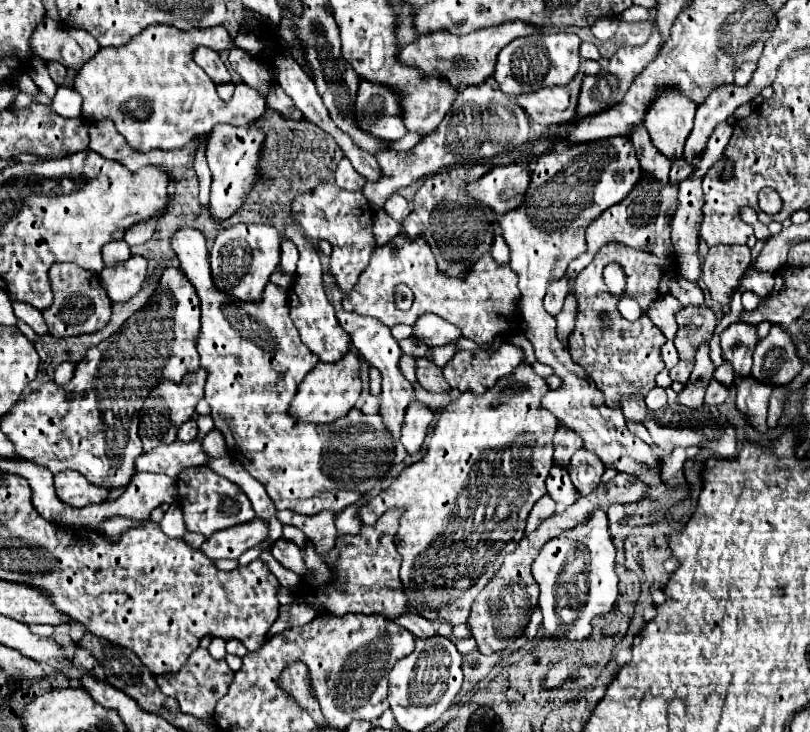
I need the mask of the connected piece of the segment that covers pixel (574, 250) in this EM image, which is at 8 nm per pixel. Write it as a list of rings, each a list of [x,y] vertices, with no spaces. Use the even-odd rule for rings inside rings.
[[[613,137],[613,169],[601,169],[601,173],[597,173],[597,165],[589,165],[585,157],[573,157],[573,165],[569,165],[565,173],[531,173],[525,201],[517,209],[501,215],[499,225],[511,249],[509,265],[519,275],[523,335],[531,341],[537,361],[553,367],[555,375],[561,379],[559,389],[548,391],[542,398],[542,407],[551,411],[575,435],[579,435],[583,445],[587,445],[589,451],[595,451],[605,467],[637,475],[647,485],[657,485],[661,483],[659,459],[653,457],[647,443],[627,431],[621,409],[603,407],[599,389],[593,385],[593,381],[589,381],[585,369],[571,359],[567,347],[555,335],[555,319],[543,309],[547,285],[555,279],[561,279],[567,263],[587,251],[585,229],[605,209],[617,201],[623,201],[627,197],[625,193],[631,191],[639,177],[641,167],[637,155],[633,153],[633,143],[627,137]],[[563,221],[571,221],[571,225],[559,227]]]

